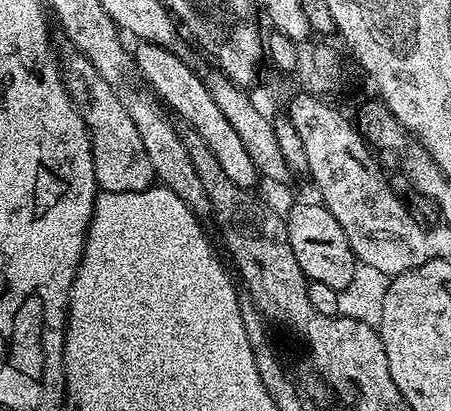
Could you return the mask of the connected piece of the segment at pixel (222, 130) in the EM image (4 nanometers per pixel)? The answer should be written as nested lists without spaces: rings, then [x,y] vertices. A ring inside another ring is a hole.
[[[138,42],[136,46],[137,51],[132,52],[132,57],[137,65],[137,70],[140,71],[145,82],[153,88],[162,104],[174,116],[177,114],[183,122],[189,123],[185,125],[188,125],[195,133],[199,133],[199,137],[203,137],[207,149],[211,149],[211,153],[215,153],[215,161],[219,161],[223,173],[227,173],[227,177],[231,177],[231,181],[235,181],[235,185],[250,189],[256,188],[259,176],[255,169],[255,161],[251,161],[251,156],[244,148],[239,133],[235,133],[231,121],[227,121],[227,117],[223,117],[219,105],[215,105],[215,97],[211,97],[204,78],[200,74],[197,76],[176,55],[178,53],[176,50],[160,47],[154,43]]]

